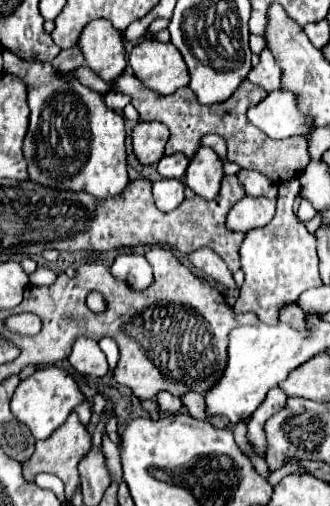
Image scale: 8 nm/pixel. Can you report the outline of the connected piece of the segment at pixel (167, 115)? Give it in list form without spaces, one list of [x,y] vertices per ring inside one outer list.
[[[121,75],[115,81],[115,89],[131,95],[133,107],[139,111],[141,121],[161,121],[163,125],[169,127],[171,137],[165,147],[167,155],[185,153],[191,159],[197,153],[197,149],[201,147],[201,137],[207,133],[217,133],[227,143],[227,161],[233,161],[233,163],[241,165],[243,169],[259,171],[265,177],[269,177],[273,183],[285,183],[285,181],[297,177],[311,161],[309,151],[307,151],[307,141],[303,141],[301,137],[273,141],[263,131],[259,131],[255,125],[249,123],[249,119],[245,115],[247,109],[255,107],[259,101],[263,101],[267,97],[267,91],[259,85],[253,85],[247,79],[239,85],[239,89],[227,101],[215,103],[215,105],[199,103],[195,93],[189,87],[177,89],[173,95],[161,95],[161,93],[145,87],[135,75]]]

